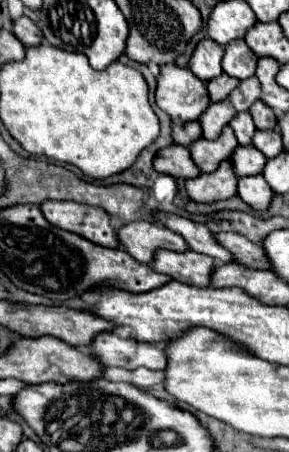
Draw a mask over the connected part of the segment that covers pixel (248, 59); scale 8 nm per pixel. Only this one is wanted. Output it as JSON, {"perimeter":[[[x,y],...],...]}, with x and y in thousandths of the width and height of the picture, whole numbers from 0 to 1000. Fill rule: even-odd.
{"perimeter":[[[810,88],[775,106],[775,128],[768,128],[768,150],[782,164],[844,177],[886,164],[886,119],[858,106],[844,88]]]}

